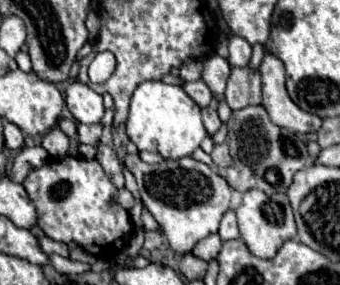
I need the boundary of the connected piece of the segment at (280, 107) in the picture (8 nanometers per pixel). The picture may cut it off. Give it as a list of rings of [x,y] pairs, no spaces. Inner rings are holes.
[[[264,47],[264,59],[258,67],[262,77],[262,107],[270,113],[272,121],[284,129],[292,129],[294,133],[318,131],[322,119],[302,111],[286,93],[284,87],[284,63]]]

